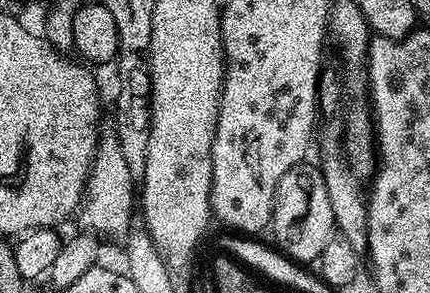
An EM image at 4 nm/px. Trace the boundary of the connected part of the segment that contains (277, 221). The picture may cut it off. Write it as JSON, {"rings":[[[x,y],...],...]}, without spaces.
{"rings":[[[303,163],[292,167],[284,179],[280,179],[278,190],[274,196],[274,219],[272,222],[272,234],[278,242],[277,248],[285,253],[295,263],[317,262],[324,251],[324,243],[335,236],[334,220],[332,219],[332,203],[328,203],[328,187],[322,178],[322,170],[317,164]]]}

